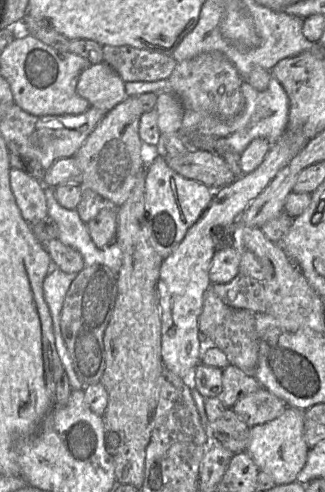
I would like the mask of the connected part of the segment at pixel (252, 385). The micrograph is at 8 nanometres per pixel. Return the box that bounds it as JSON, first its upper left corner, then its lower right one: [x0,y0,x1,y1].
[218,364,262,408]

